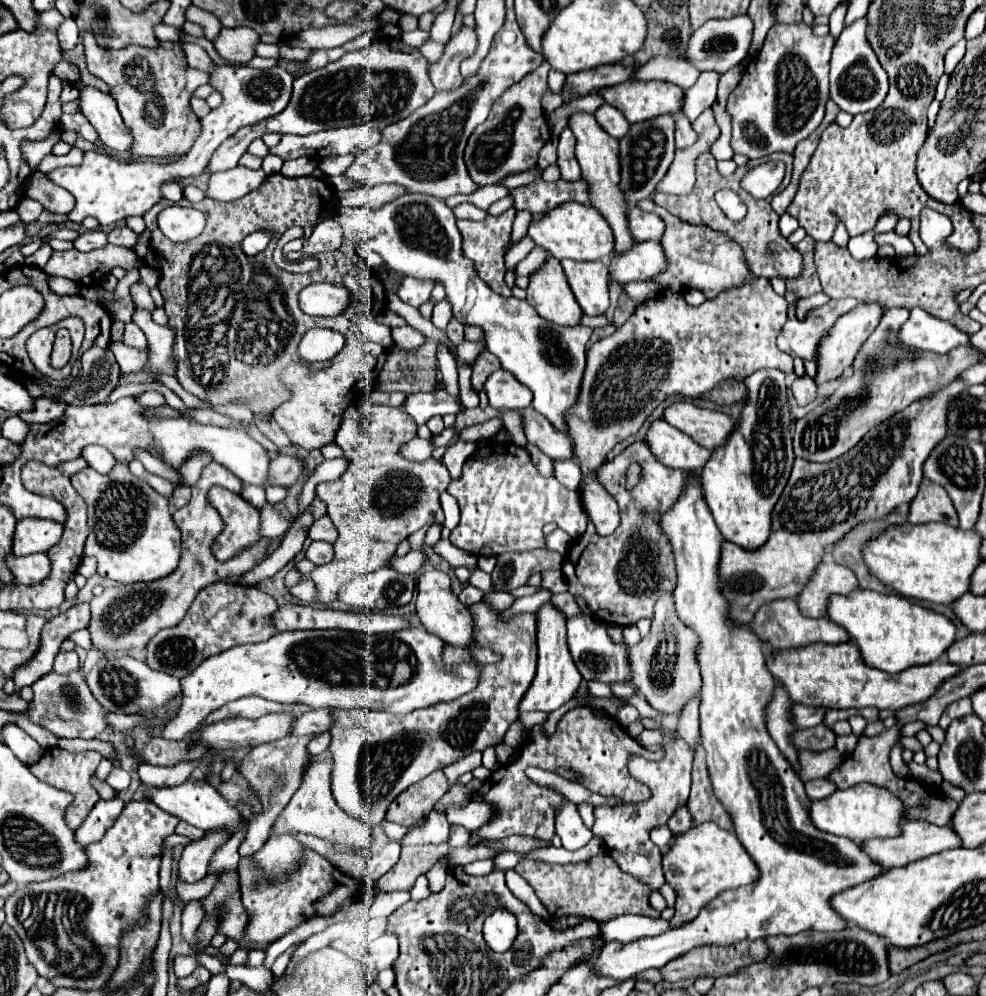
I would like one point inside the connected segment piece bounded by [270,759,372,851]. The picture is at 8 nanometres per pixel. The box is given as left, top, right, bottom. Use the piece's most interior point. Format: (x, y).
(313, 810)

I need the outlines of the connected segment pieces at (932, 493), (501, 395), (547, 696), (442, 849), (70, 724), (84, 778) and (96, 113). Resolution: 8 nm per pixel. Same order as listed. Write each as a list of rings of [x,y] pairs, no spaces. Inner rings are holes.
[[[922,479],[920,491],[910,503],[908,511],[910,523],[930,523],[930,521],[946,521],[948,525],[956,527],[958,517],[956,509],[946,493],[946,489],[938,483],[932,483],[928,479]]]
[[[498,369],[494,371],[484,385],[490,405],[508,411],[508,409],[522,409],[532,403],[532,391],[528,391],[526,385],[518,383],[516,377],[510,371]]]
[[[544,603],[536,613],[536,641],[538,641],[538,671],[532,681],[532,687],[526,691],[522,703],[520,703],[520,713],[538,709],[538,711],[554,711],[560,705],[568,703],[572,695],[576,693],[578,685],[582,683],[582,675],[576,671],[576,665],[572,663],[570,651],[568,651],[568,641],[566,641],[566,615],[556,609],[552,603]]]
[[[422,845],[422,847],[402,847],[402,855],[378,881],[381,891],[410,891],[416,877],[428,873],[440,855],[446,853],[446,845]]]
[[[50,671],[48,675],[40,677],[32,685],[32,691],[34,691],[34,703],[26,711],[26,717],[32,723],[52,731],[56,737],[92,739],[92,737],[98,737],[98,733],[104,731],[104,727],[106,727],[104,713],[106,711],[92,697],[84,677],[80,675],[80,671],[76,671],[74,675],[58,675],[54,671]]]
[[[50,747],[50,749],[44,749],[46,753],[42,755],[42,759],[34,765],[30,765],[30,771],[36,775],[36,777],[44,777],[46,783],[58,787],[58,789],[64,789],[68,793],[74,795],[74,801],[72,805],[66,809],[64,813],[64,821],[70,829],[76,829],[80,827],[80,823],[86,819],[88,811],[96,805],[96,801],[100,799],[96,789],[90,785],[90,779],[98,767],[98,763],[102,761],[102,757],[96,753],[96,751],[82,751],[82,753],[70,753],[66,749],[60,749],[60,747]]]
[[[90,85],[80,87],[78,105],[104,145],[114,151],[126,151],[132,145],[128,129],[120,119],[116,99],[110,93],[102,93]]]

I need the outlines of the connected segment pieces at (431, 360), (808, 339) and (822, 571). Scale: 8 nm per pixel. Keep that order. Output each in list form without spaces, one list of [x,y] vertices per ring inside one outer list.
[[[430,339],[422,347],[412,351],[392,347],[376,381],[376,387],[380,391],[404,393],[434,393],[438,391],[438,385],[436,345]]]
[[[786,291],[784,297],[788,301],[788,323],[784,325],[782,333],[778,335],[778,347],[780,347],[780,351],[800,357],[802,361],[816,363],[820,341],[828,335],[828,331],[834,327],[838,317],[844,311],[850,311],[856,305],[856,301],[854,299],[830,301],[822,307],[808,311],[804,319],[798,319],[796,303],[800,301],[800,297],[794,291]]]
[[[820,563],[796,597],[796,603],[804,617],[826,617],[828,595],[846,595],[856,587],[856,577],[852,575],[852,571],[848,571],[848,567],[838,563]]]

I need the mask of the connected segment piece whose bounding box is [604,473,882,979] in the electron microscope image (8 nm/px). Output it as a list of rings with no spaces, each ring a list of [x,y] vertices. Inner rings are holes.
[[[696,473],[694,477],[686,479],[678,501],[658,519],[658,527],[668,537],[674,551],[674,561],[678,571],[674,601],[676,601],[678,615],[682,623],[696,629],[696,633],[702,639],[702,647],[698,651],[698,661],[702,669],[700,729],[702,729],[702,745],[708,755],[706,763],[708,763],[710,783],[714,787],[716,799],[720,799],[724,809],[730,813],[734,833],[744,845],[744,849],[748,851],[748,855],[754,859],[760,871],[760,877],[750,885],[722,891],[698,913],[696,919],[682,923],[678,927],[672,927],[656,937],[642,937],[632,943],[610,941],[606,945],[604,975],[610,975],[614,979],[630,979],[638,971],[664,967],[674,957],[680,957],[692,947],[700,947],[700,945],[732,945],[742,939],[762,939],[766,935],[780,935],[780,933],[796,935],[808,929],[840,931],[846,927],[846,921],[832,911],[828,903],[830,897],[856,883],[868,881],[882,871],[882,867],[876,867],[876,863],[872,863],[872,859],[868,859],[868,855],[860,851],[858,843],[838,835],[822,833],[816,827],[812,827],[812,821],[808,819],[810,799],[804,793],[804,783],[792,769],[792,763],[782,755],[778,745],[768,735],[766,707],[774,697],[776,681],[764,665],[764,651],[762,651],[760,639],[756,639],[756,635],[746,631],[746,627],[734,627],[726,617],[726,601],[716,587],[716,567],[720,559],[722,535],[708,509],[708,503],[702,493],[700,477]]]

